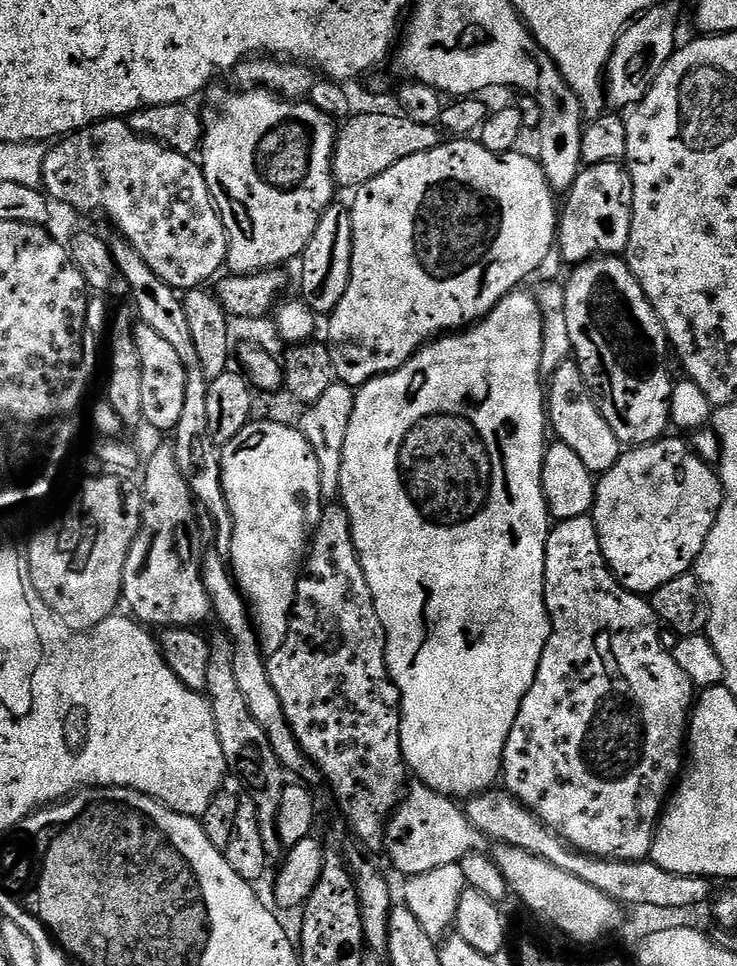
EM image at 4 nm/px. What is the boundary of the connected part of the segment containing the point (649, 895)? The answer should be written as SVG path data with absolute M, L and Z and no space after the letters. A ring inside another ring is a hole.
M506 790L496 791L478 792L475 796L467 797L463 805L468 821L489 841L526 850L558 866L558 870L566 870L566 874L574 874L574 878L590 882L590 886L602 890L622 906L637 904L640 908L692 908L695 904L707 905L713 899L713 881L707 876L670 874L670 870L662 870L662 866L652 863L651 859L613 860L589 856L588 853L571 847L541 822L535 812L531 812L520 800L515 800Z

